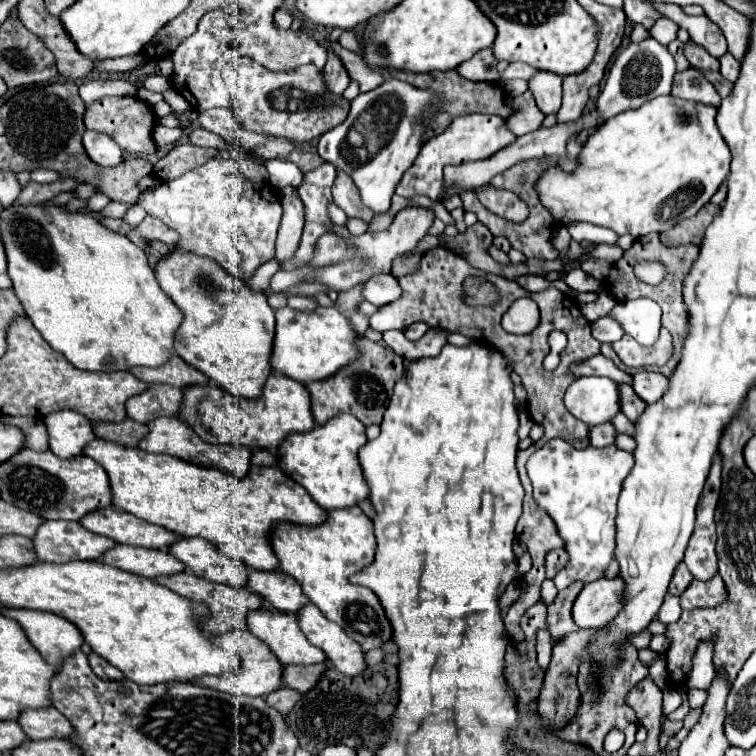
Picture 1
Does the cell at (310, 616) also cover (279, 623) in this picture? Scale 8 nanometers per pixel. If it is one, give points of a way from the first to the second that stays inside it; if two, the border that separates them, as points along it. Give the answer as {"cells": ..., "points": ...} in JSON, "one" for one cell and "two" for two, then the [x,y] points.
{"cells":"two","points":[[296,613],[303,634],[305,634],[311,644],[321,648],[327,654],[328,661]]}

